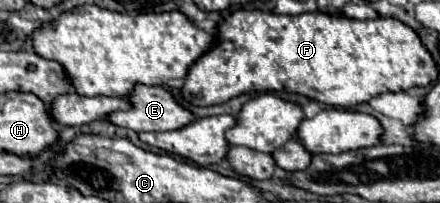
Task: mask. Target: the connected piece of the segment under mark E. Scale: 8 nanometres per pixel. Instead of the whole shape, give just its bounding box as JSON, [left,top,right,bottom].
[107,85,195,131]

